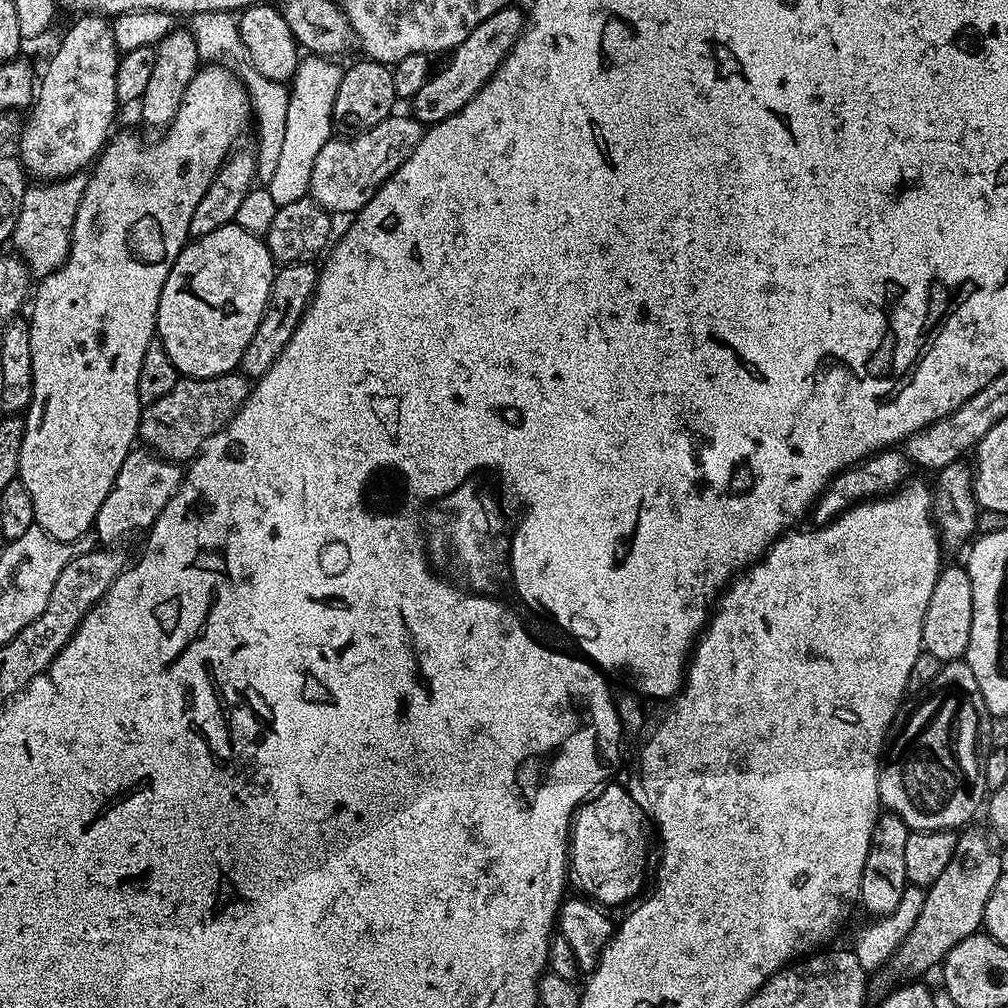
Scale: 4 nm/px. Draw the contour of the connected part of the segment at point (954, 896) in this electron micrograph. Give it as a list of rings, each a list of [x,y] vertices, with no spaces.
[[[971,828],[957,835],[954,858],[950,858],[946,870],[938,874],[936,881],[927,885],[922,914],[918,914],[914,930],[910,930],[890,961],[891,967],[896,967],[902,975],[908,976],[904,978],[923,977],[920,976],[923,972],[942,965],[958,942],[981,931],[986,902],[990,899],[990,890],[994,890],[994,882],[998,882],[1002,865],[1000,856],[992,845],[993,837],[987,831],[984,833]]]

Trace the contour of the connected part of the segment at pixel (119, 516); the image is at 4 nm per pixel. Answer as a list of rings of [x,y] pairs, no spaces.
[[[137,447],[126,458],[126,462],[122,462],[122,470],[118,470],[118,478],[114,478],[114,486],[110,494],[106,494],[102,510],[98,510],[94,525],[97,541],[101,545],[112,546],[115,540],[131,532],[143,533],[151,529],[158,514],[162,514],[166,502],[170,502],[170,498],[180,488],[181,479],[182,468],[179,463],[165,460],[147,447]]]

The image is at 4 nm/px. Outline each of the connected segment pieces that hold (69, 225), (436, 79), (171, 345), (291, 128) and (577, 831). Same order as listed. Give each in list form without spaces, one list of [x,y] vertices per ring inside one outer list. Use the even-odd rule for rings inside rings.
[[[77,174],[64,180],[32,184],[24,190],[18,221],[15,223],[10,242],[15,246],[15,253],[28,265],[29,273],[35,279],[44,279],[64,264],[72,241],[78,203],[85,193],[86,184],[87,177]]]
[[[509,6],[490,14],[486,22],[474,26],[474,30],[470,30],[470,38],[466,38],[466,42],[462,42],[454,50],[456,60],[450,61],[441,72],[439,69],[429,76],[426,86],[422,86],[422,90],[412,96],[411,115],[421,124],[431,126],[450,118],[450,114],[458,114],[458,110],[462,110],[462,106],[466,106],[466,102],[470,102],[470,98],[474,98],[474,94],[478,94],[478,90],[486,86],[486,82],[510,54],[516,39],[524,30],[525,23],[525,13],[519,12],[515,6]]]
[[[233,222],[222,226],[218,230],[214,230],[214,234],[206,234],[205,236],[197,236],[191,242],[185,243],[184,248],[178,254],[178,258],[174,262],[174,266],[170,266],[170,274],[166,278],[166,282],[162,286],[162,294],[158,298],[158,314],[156,315],[156,336],[162,342],[162,346],[166,350],[166,354],[170,354],[170,362],[174,362],[177,373],[181,377],[191,378],[194,380],[213,380],[216,376],[225,376],[228,372],[237,371],[240,367],[240,359],[246,350],[246,346],[250,346],[250,338],[254,338],[254,330],[258,330],[258,322],[262,318],[262,314],[268,309],[268,295],[270,294],[270,286],[274,275],[274,261],[267,243],[263,239],[260,240],[252,232],[247,232],[244,228],[239,228],[239,223]]]
[[[305,55],[293,74],[288,97],[290,106],[286,110],[286,138],[282,145],[278,170],[274,170],[273,177],[266,185],[266,192],[272,199],[273,209],[287,206],[290,202],[298,202],[298,198],[309,195],[310,174],[314,170],[314,161],[318,159],[318,154],[322,151],[322,146],[326,146],[328,140],[333,139],[334,125],[332,115],[334,114],[334,98],[338,98],[338,82],[342,82],[342,68],[335,59],[326,56]]]
[[[616,783],[606,784],[594,797],[579,806],[570,829],[569,841],[570,870],[583,890],[581,893],[597,905],[606,908],[624,904],[641,895],[640,890],[646,878],[650,834],[652,835],[649,817],[638,806],[631,791]]]

